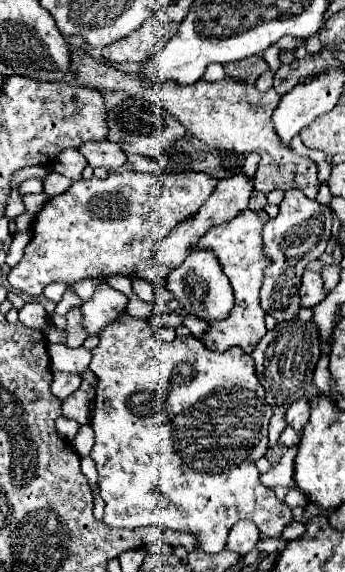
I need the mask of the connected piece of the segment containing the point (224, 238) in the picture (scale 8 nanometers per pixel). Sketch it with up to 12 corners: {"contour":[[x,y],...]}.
{"contour":[[243,211],[209,229],[235,305],[199,341],[247,355],[265,335],[259,292],[269,259],[265,211]]}

